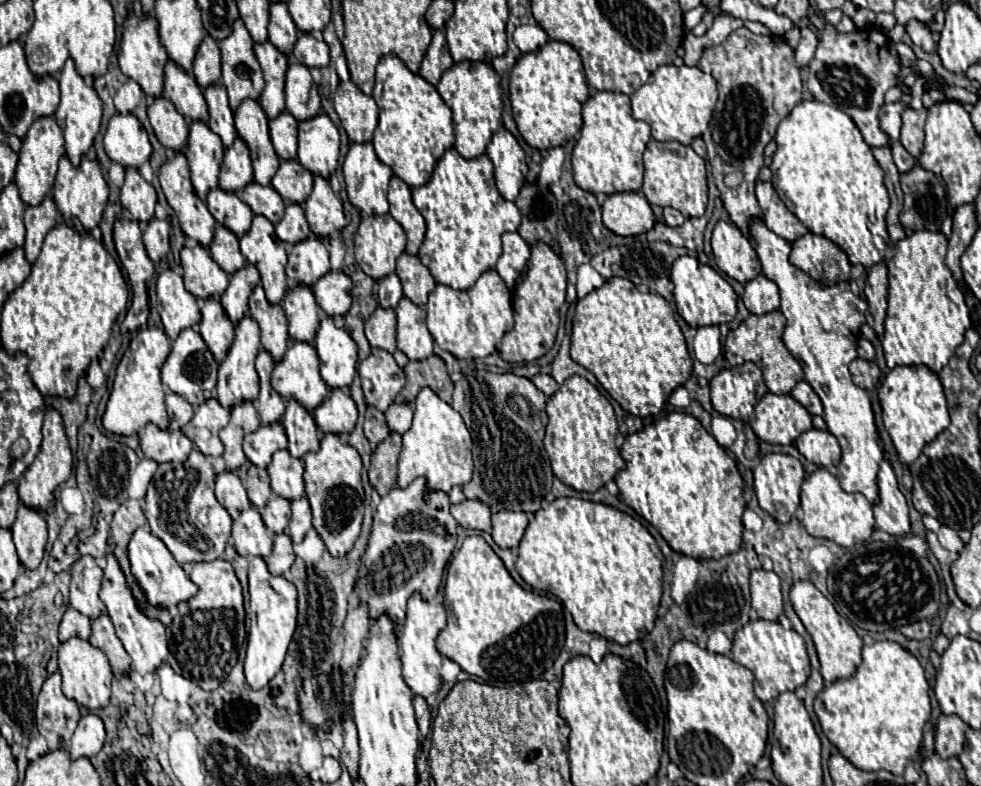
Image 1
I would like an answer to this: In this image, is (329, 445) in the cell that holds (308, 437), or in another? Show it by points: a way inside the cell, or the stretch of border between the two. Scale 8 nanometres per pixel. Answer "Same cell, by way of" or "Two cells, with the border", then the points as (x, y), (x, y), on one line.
Two cells, with the border (303, 458), (303, 456), (307, 452), (317, 451), (319, 449), (321, 433)

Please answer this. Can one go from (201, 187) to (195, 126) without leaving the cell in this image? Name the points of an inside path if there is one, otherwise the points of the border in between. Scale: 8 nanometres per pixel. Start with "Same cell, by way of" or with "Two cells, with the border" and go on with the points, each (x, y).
Same cell, by way of (197, 180), (197, 149)

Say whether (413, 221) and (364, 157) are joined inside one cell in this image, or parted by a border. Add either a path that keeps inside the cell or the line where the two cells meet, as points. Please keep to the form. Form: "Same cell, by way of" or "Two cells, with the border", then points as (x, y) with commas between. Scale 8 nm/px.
Two cells, with the border (389, 212), (388, 189), (390, 186), (390, 181), (392, 180), (393, 176)

